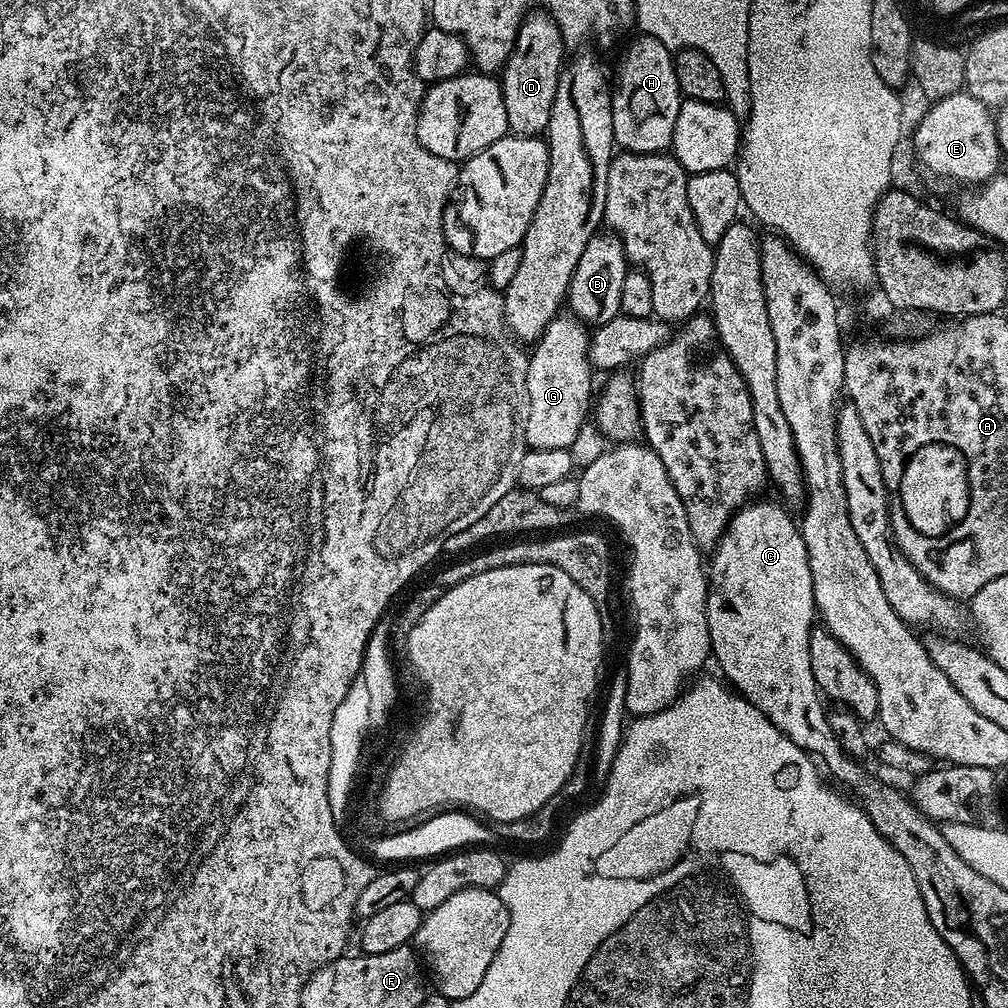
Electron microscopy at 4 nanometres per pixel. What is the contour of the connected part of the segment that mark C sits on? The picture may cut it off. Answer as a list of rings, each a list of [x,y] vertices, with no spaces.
[[[764,499],[749,503],[733,515],[727,532],[711,553],[708,629],[714,664],[716,660],[717,666],[724,671],[723,679],[739,695],[758,706],[758,710],[762,710],[762,714],[766,714],[766,718],[770,718],[770,722],[774,722],[774,726],[778,726],[790,742],[813,757],[825,756],[829,770],[838,779],[844,780],[855,774],[857,761],[848,756],[834,738],[828,712],[824,708],[825,701],[814,682],[814,670],[810,670],[810,638],[817,611],[806,542],[797,521],[792,521],[791,514],[783,508],[785,505],[771,504]]]

